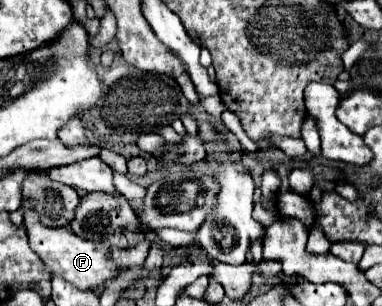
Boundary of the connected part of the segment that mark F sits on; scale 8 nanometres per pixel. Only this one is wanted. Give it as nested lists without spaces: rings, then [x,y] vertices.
[[[26,202],[26,206],[24,206],[24,226],[28,232],[30,248],[42,258],[42,262],[54,276],[62,276],[64,280],[68,280],[70,284],[74,284],[80,290],[92,290],[94,286],[104,284],[106,280],[114,278],[112,262],[106,258],[110,244],[106,244],[106,242],[94,244],[84,238],[78,238],[70,228],[44,226],[36,214],[36,208],[30,202]]]

